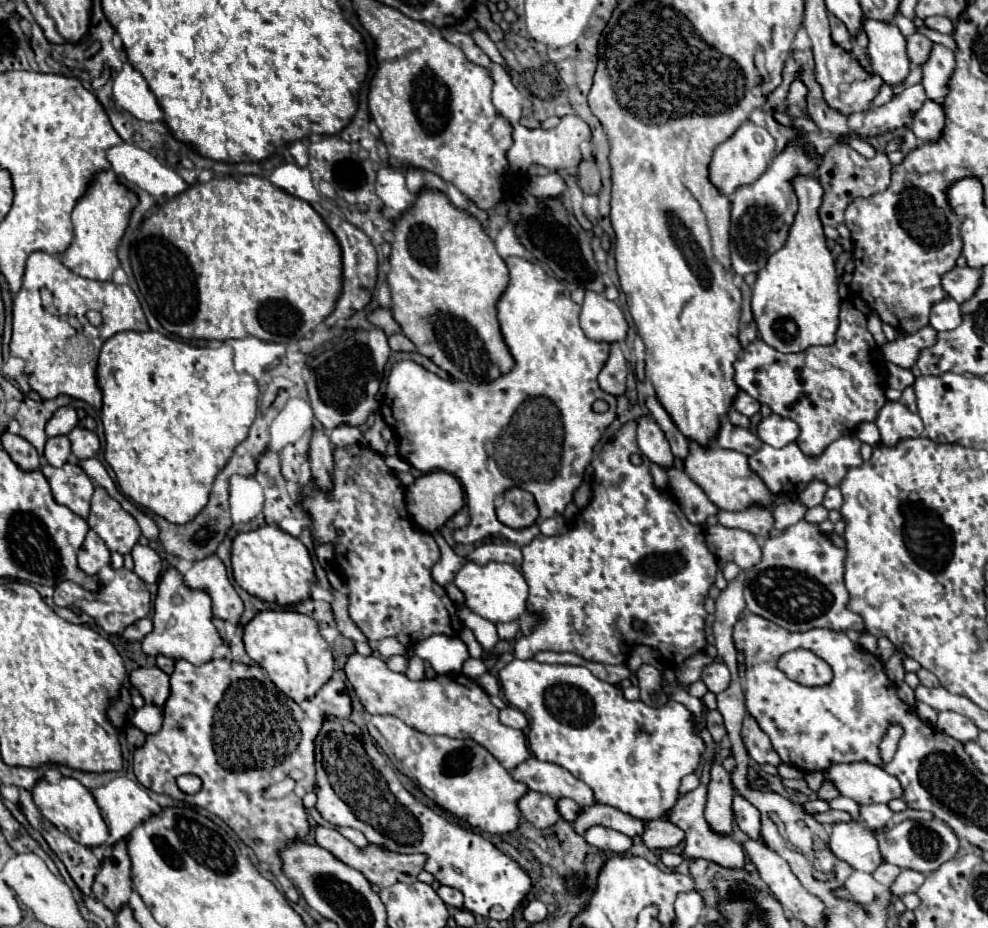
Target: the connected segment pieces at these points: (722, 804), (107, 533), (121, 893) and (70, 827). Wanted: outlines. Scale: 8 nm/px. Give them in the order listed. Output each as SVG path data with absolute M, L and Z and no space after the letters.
M715 761L711 769L711 781L709 781L705 821L709 829L717 835L731 835L733 831L731 799L733 799L731 775L721 767L719 761Z
M99 485L91 499L91 515L87 523L105 541L109 551L117 551L121 555L131 553L133 545L141 537L137 521Z
M127 841L113 845L111 857L101 865L93 883L95 899L103 901L111 911L119 911L127 905L131 895L131 859L127 853Z
M63 777L57 785L51 785L47 783L45 779L41 779L35 787L33 787L33 799L35 799L35 805L39 807L39 811L65 835L69 835L73 841L77 841L79 845L83 847L99 847L107 841L109 837L109 829L103 821L103 815L101 815L101 809L97 807L93 795L77 781L77 779L71 779L71 777Z

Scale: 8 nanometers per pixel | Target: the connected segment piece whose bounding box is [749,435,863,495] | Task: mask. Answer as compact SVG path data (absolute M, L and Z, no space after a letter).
M847 435L847 437L841 437L835 443L831 443L831 447L827 447L827 451L823 451L823 455L811 459L811 457L807 457L799 451L797 443L789 443L781 449L775 449L771 445L763 445L755 455L749 457L749 467L765 481L765 485L775 495L791 493L791 491L799 493L805 487L805 483L811 481L811 479L821 479L829 487L837 487L851 465L861 465L863 463L859 447L861 447L861 441L855 435Z

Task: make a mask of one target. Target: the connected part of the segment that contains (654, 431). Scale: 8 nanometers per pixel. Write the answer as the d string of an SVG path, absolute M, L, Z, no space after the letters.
M643 417L639 421L637 443L639 443L639 449L649 457L651 463L657 463L663 469L673 467L675 457L669 449L669 443L667 443L661 427L651 417Z

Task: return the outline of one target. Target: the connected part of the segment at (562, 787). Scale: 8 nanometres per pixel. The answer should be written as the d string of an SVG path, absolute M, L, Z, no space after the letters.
M533 755L525 763L515 767L511 775L515 777L515 781L525 783L531 791L539 791L555 799L567 797L579 803L581 807L591 807L597 803L589 785L573 777L565 767L557 763L543 763Z

